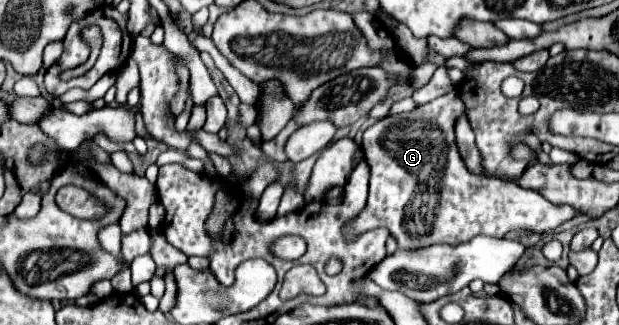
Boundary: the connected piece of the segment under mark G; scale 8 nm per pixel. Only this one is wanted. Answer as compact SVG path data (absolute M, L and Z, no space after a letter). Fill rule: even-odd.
M450 90L412 112L376 120L364 130L362 152L370 166L370 194L358 218L344 226L346 240L355 240L369 228L384 226L400 250L420 250L434 244L458 246L478 234L504 238L506 232L518 228L524 232L548 232L574 218L570 206L554 206L538 190L518 184L508 186L470 172L454 136L456 120L462 114L466 114L464 100L458 90Z

